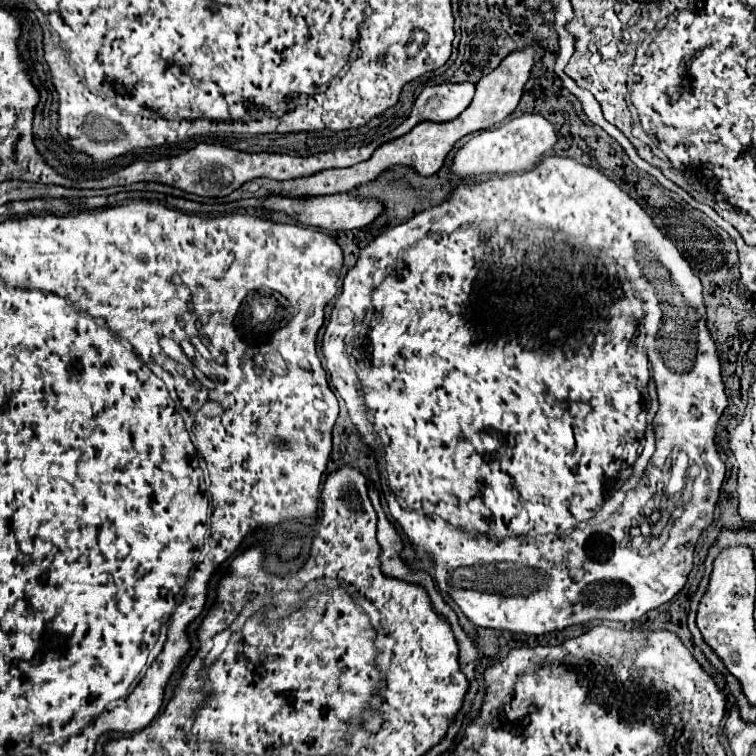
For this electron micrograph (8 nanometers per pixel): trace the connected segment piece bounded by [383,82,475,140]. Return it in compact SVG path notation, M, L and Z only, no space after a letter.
M471 82L461 84L439 84L427 86L413 104L409 118L383 140L393 140L409 132L419 122L447 122L457 118L473 100L475 86Z

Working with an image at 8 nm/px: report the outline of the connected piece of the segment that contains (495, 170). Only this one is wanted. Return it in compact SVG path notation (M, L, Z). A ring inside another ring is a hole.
M525 114L521 118L501 124L495 130L481 132L471 142L467 142L455 154L451 174L481 176L481 174L511 174L519 170L529 170L545 152L549 152L555 146L555 142L557 142L557 134L541 114Z

